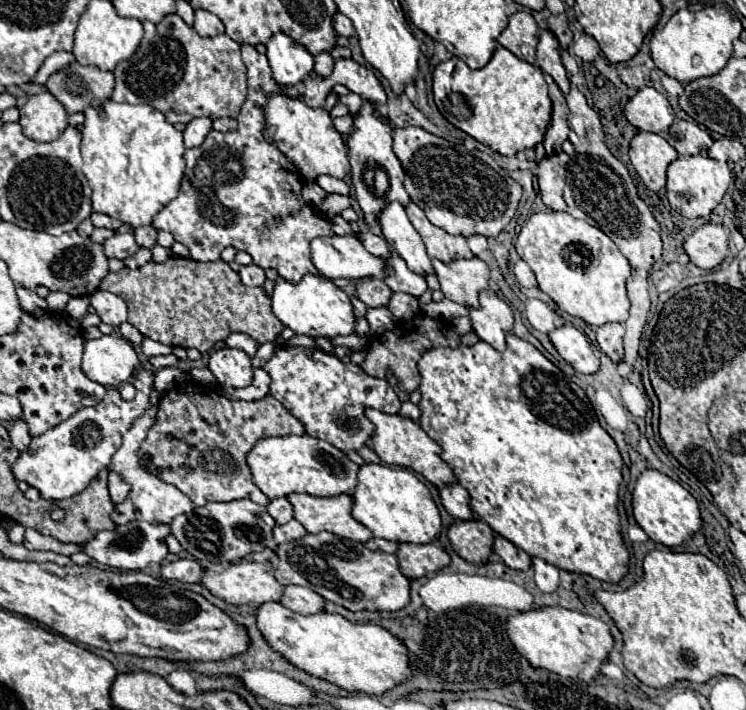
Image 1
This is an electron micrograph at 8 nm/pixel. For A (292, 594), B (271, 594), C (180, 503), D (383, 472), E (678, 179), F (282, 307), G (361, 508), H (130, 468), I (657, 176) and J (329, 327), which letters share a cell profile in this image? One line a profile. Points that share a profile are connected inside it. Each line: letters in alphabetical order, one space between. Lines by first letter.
A
B
C H
D G
E
F J
I

